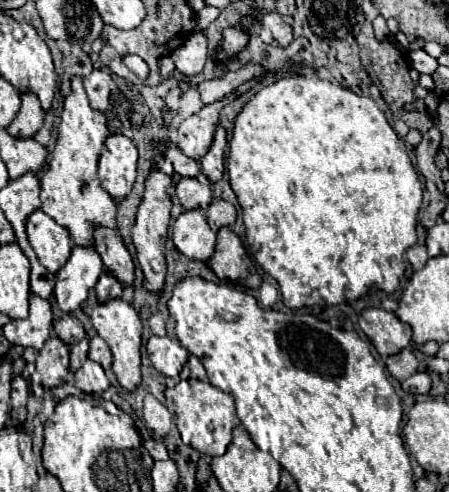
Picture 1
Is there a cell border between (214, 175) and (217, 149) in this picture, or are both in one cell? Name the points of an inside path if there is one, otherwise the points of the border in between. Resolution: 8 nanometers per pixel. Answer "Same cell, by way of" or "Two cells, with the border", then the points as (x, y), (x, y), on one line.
Same cell, by way of (209, 170), (217, 162)

